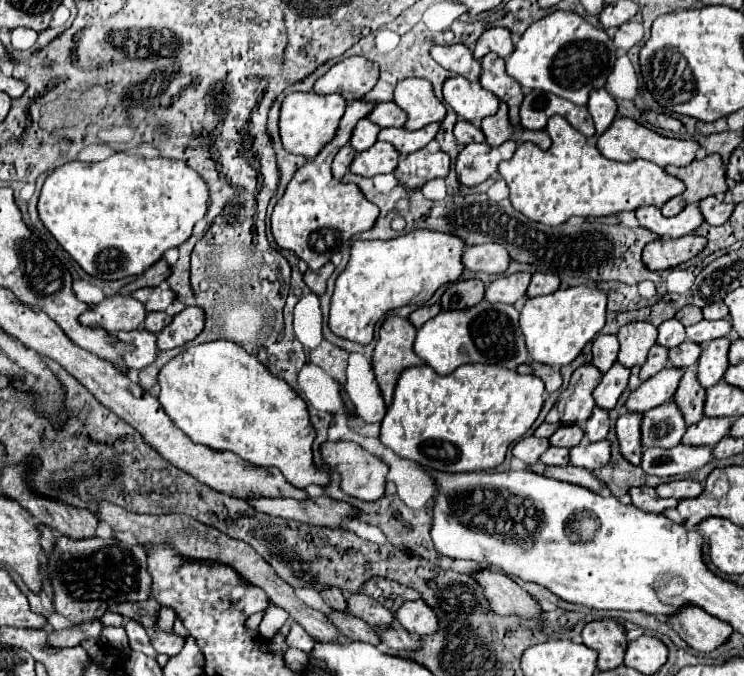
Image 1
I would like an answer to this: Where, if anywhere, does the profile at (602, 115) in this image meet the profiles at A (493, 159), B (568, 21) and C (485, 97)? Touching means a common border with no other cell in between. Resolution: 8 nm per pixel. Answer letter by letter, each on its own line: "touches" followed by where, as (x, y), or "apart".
A: apart
B: touches (590, 91)
C: apart

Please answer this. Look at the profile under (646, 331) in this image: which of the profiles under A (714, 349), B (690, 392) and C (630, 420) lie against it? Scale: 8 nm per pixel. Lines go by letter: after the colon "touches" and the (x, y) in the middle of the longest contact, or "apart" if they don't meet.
A: apart
B: apart
C: apart

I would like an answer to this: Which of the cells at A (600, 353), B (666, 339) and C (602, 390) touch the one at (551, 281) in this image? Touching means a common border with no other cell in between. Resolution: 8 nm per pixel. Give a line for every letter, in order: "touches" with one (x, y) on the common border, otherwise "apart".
A: apart
B: apart
C: apart

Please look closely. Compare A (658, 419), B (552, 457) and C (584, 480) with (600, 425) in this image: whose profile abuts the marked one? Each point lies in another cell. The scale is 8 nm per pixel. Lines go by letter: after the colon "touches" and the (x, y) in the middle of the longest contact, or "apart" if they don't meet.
A: apart
B: apart
C: apart

